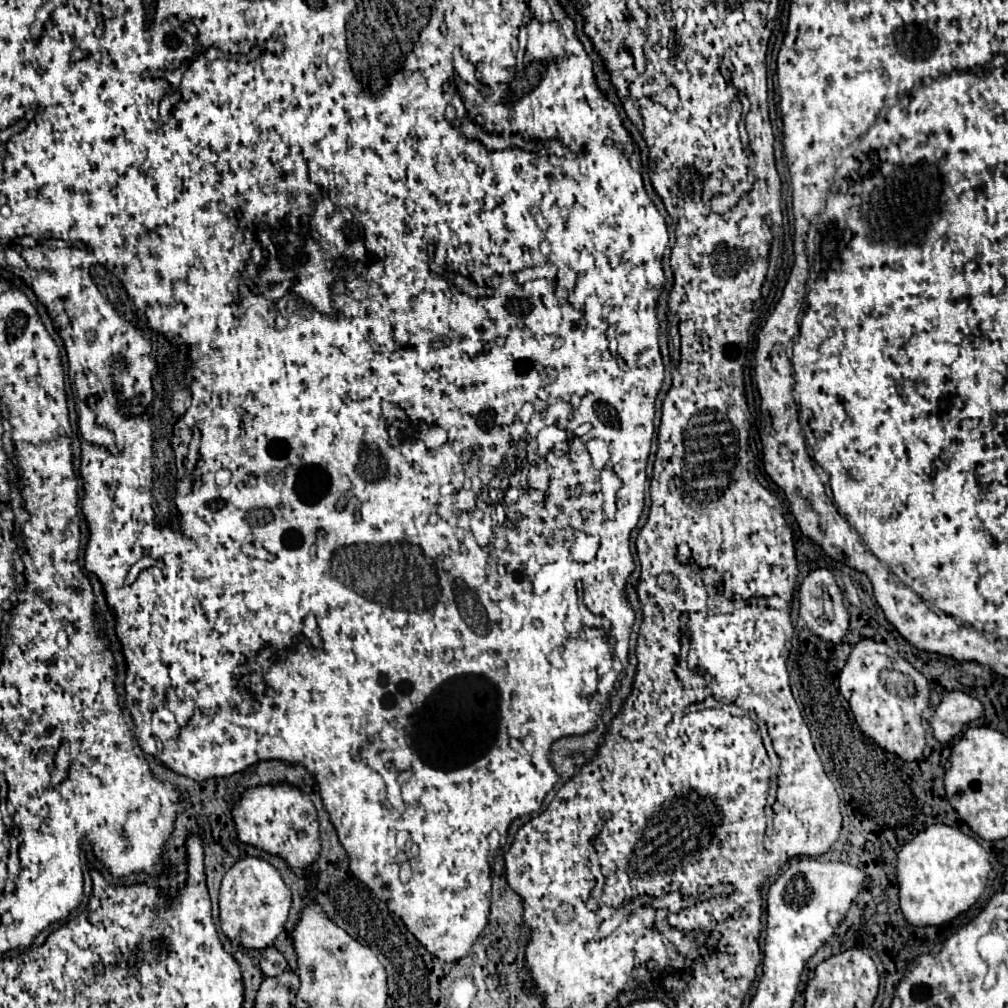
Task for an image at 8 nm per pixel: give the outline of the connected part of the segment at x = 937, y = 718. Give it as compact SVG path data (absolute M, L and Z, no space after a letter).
M949 692L943 702L935 708L935 714L931 718L933 734L939 742L949 742L955 738L961 728L973 720L977 720L985 712L983 704L965 692Z

